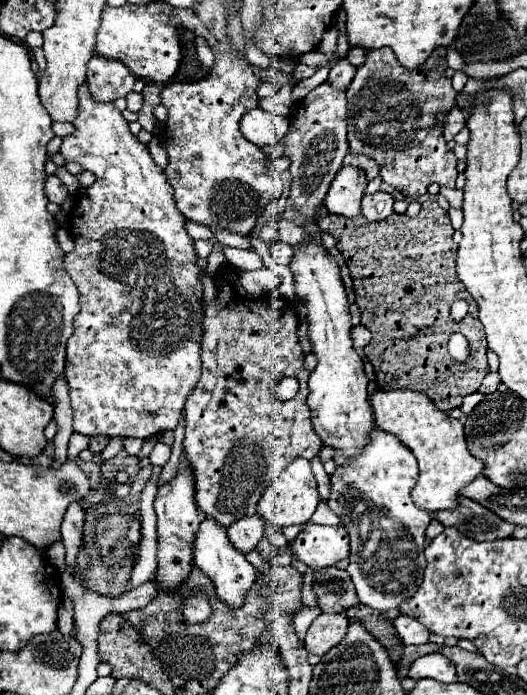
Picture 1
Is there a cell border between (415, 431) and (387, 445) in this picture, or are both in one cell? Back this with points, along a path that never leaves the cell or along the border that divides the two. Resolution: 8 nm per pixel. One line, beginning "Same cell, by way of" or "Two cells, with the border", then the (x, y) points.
Two cells, with the border (376, 428), (396, 435), (398, 441), (407, 446), (418, 460), (419, 475), (415, 487), (411, 490), (411, 495)

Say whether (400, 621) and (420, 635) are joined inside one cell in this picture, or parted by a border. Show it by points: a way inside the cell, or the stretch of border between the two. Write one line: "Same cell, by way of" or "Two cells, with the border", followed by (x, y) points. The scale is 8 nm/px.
Same cell, by way of (404, 632)

